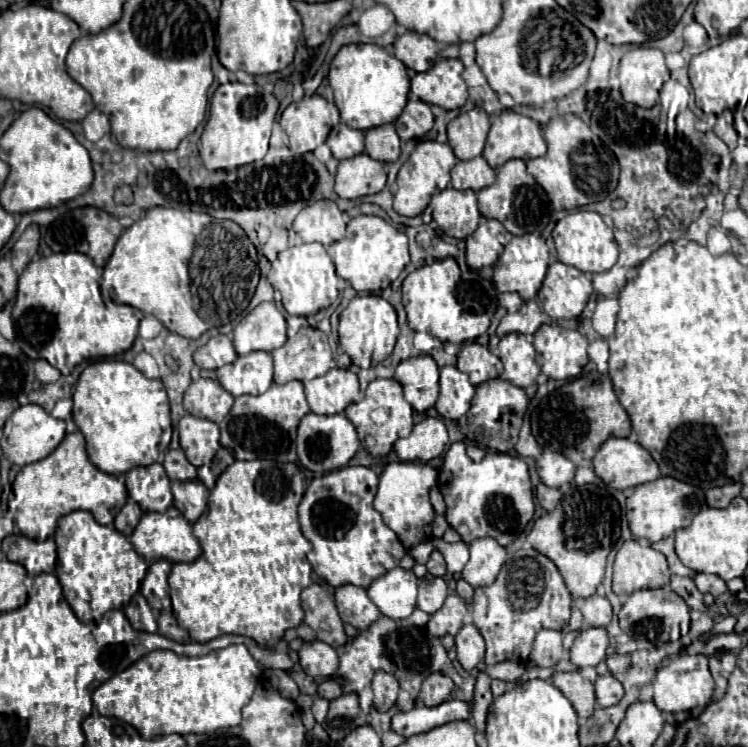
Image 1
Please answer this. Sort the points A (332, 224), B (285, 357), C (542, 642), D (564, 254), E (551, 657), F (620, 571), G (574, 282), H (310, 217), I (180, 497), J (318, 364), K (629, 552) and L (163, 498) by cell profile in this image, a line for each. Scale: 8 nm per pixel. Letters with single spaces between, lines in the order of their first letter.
A H
B J
C E
D
F K
G
I
L

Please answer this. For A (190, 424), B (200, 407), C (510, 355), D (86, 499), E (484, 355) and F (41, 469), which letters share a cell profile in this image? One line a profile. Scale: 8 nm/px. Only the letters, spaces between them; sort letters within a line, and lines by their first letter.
A
B
C
D F
E

